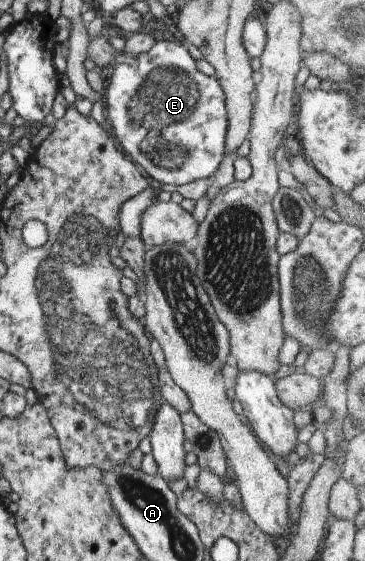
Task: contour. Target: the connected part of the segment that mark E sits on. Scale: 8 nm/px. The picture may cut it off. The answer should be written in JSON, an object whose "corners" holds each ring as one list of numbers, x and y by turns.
{"corners":[[170,40,156,41,146,52,134,56,119,51,102,93,105,120,112,129,114,142,118,142,123,153,128,154,135,165,142,166,152,180,168,186,209,178,217,172,224,156,227,127,224,92,218,80,196,69,194,61,185,44]]}

